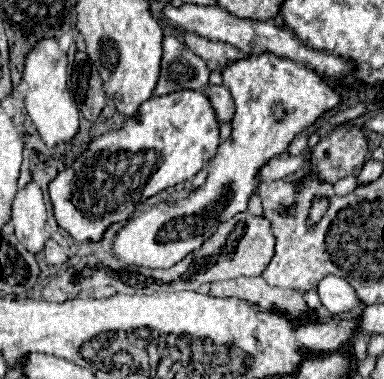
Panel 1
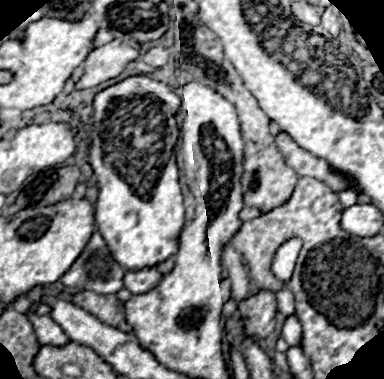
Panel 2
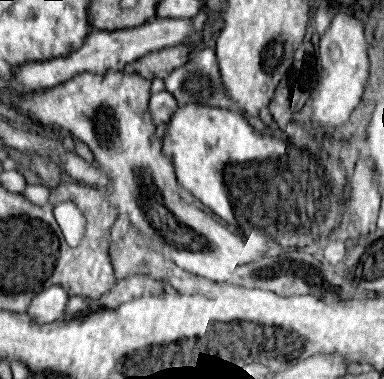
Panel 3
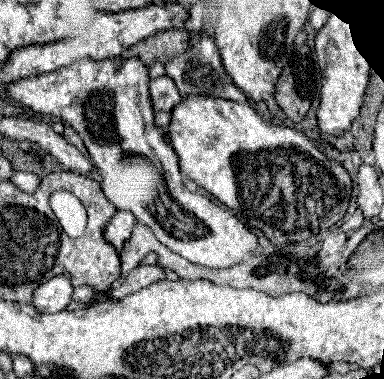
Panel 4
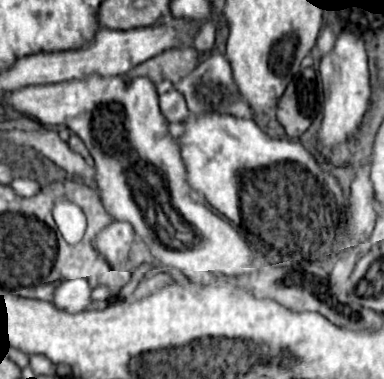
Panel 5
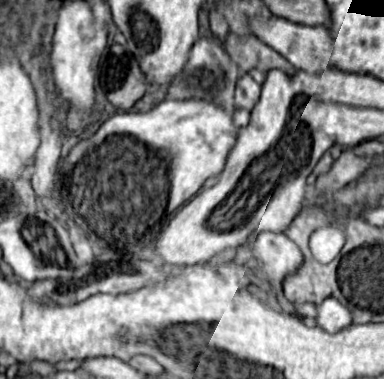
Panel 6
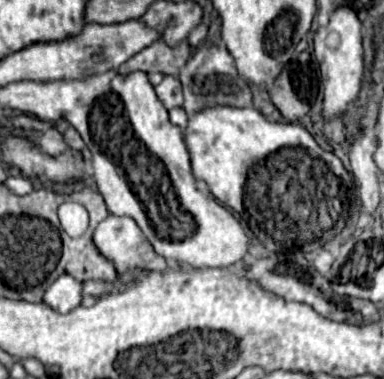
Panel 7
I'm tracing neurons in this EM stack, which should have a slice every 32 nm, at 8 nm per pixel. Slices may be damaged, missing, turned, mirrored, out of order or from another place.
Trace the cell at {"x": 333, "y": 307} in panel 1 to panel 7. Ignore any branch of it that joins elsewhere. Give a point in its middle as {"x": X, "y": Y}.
{"x": 65, "y": 296}

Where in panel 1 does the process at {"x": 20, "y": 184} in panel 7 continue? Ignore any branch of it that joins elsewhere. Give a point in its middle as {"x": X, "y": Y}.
{"x": 347, "y": 185}

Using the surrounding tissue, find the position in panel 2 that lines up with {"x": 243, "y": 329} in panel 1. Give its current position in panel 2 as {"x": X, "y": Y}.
{"x": 331, "y": 128}

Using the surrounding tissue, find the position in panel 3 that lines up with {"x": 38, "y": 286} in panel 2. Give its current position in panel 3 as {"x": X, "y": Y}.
{"x": 224, "y": 26}

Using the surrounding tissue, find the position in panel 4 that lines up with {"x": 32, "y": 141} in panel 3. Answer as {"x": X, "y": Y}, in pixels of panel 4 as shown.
{"x": 22, "y": 126}

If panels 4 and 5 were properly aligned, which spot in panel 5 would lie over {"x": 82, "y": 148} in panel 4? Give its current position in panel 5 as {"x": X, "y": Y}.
{"x": 88, "y": 157}

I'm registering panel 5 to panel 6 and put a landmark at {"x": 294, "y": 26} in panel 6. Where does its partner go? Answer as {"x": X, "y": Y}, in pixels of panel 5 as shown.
{"x": 127, "y": 34}

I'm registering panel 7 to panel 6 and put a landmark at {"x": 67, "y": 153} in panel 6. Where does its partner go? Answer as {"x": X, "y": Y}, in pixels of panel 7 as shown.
{"x": 344, "y": 166}

